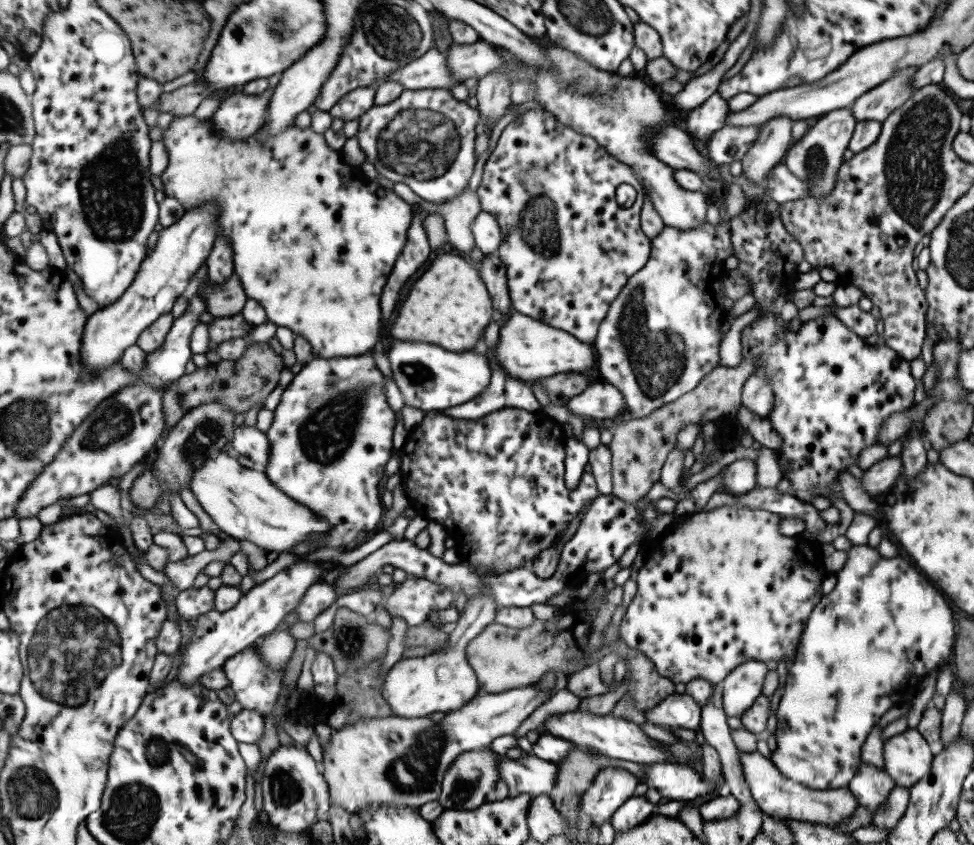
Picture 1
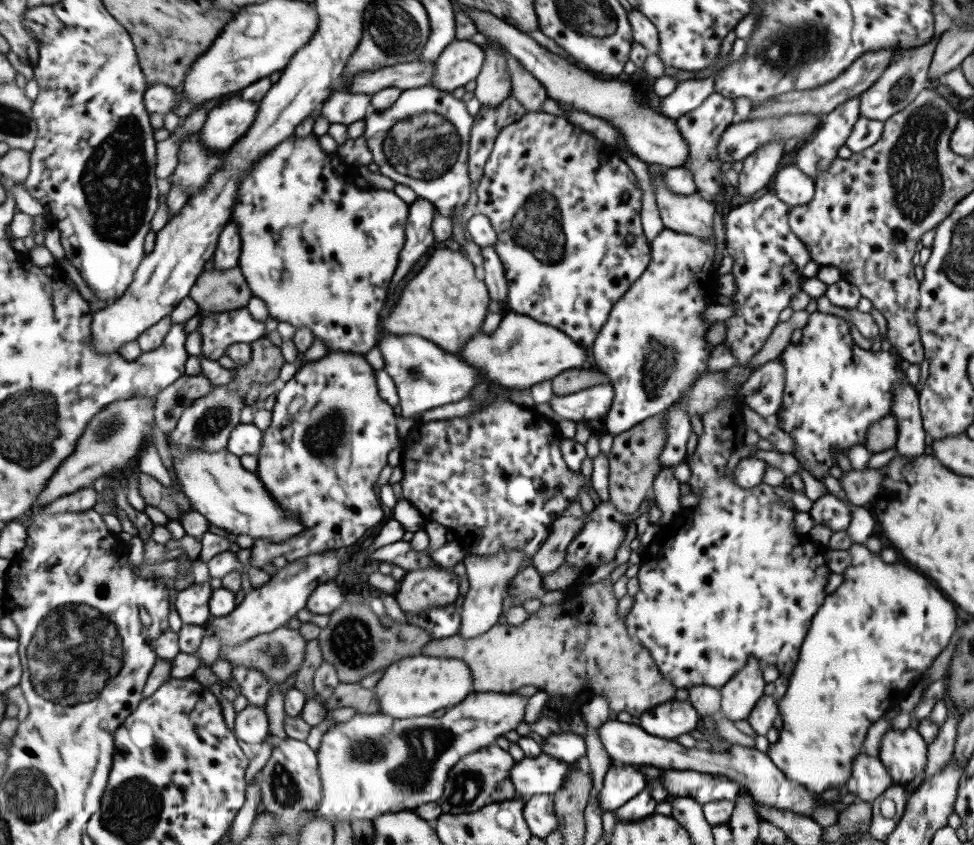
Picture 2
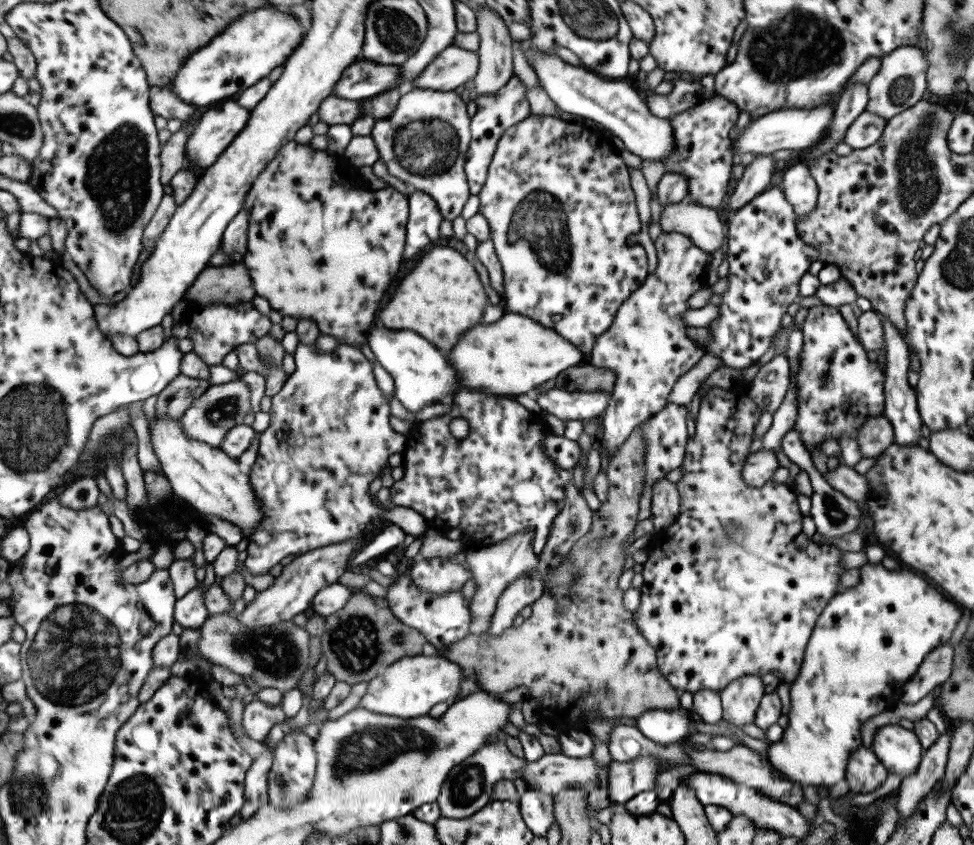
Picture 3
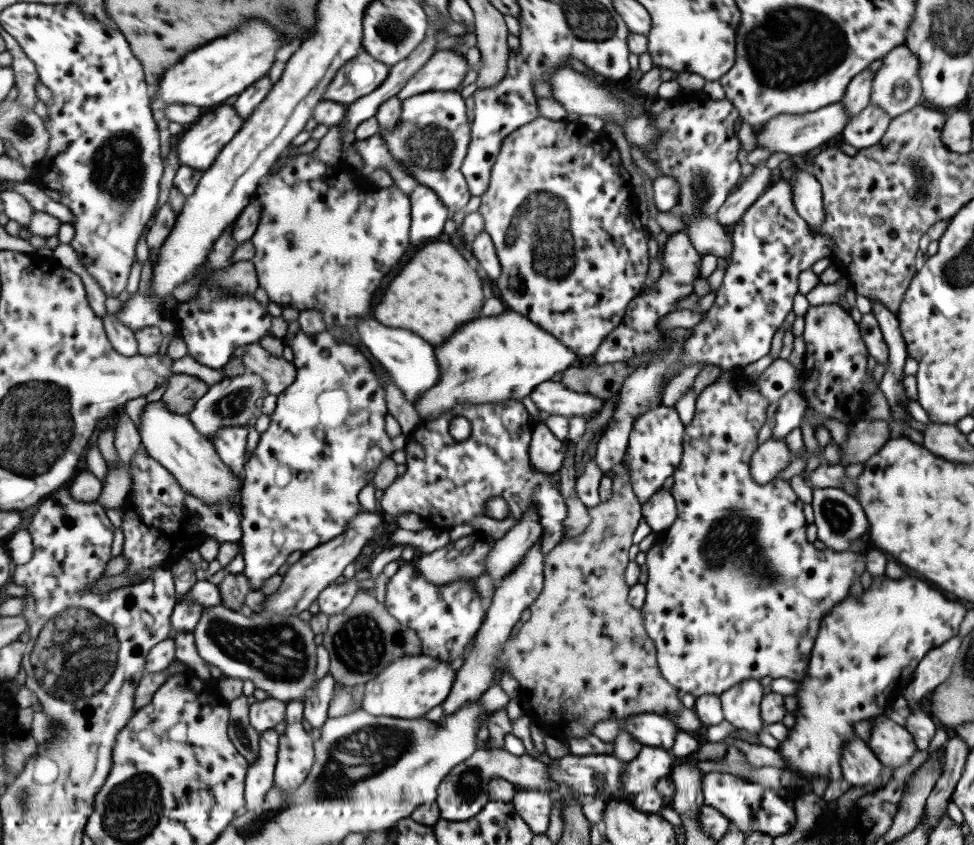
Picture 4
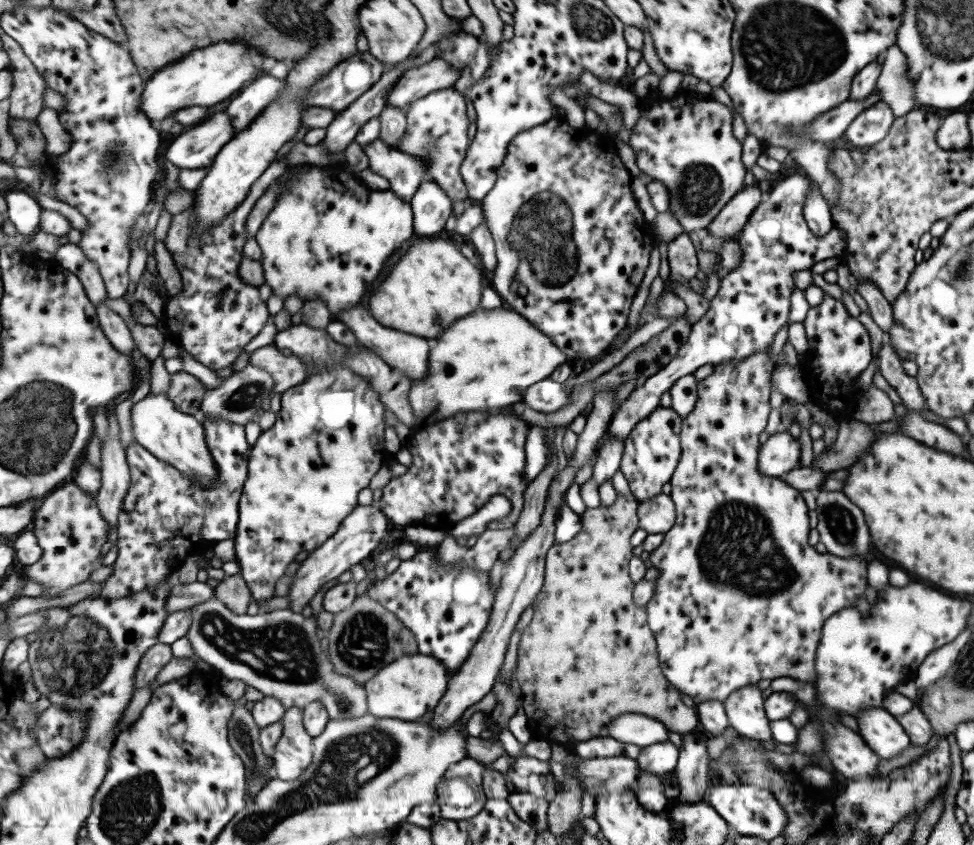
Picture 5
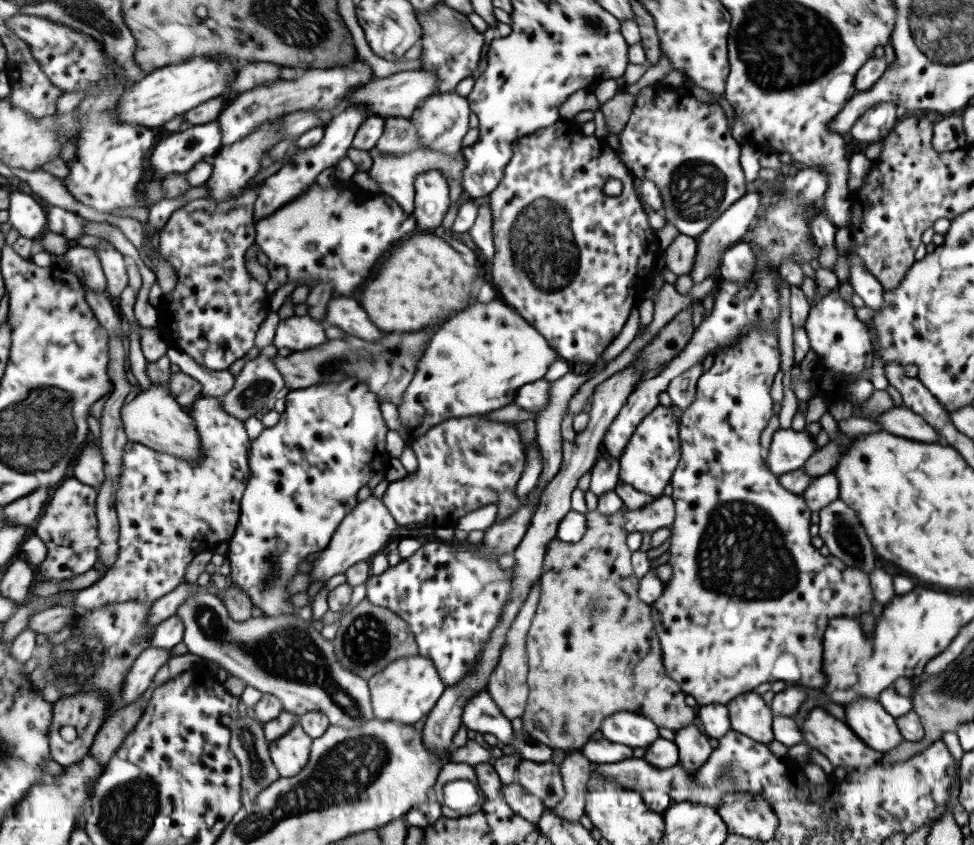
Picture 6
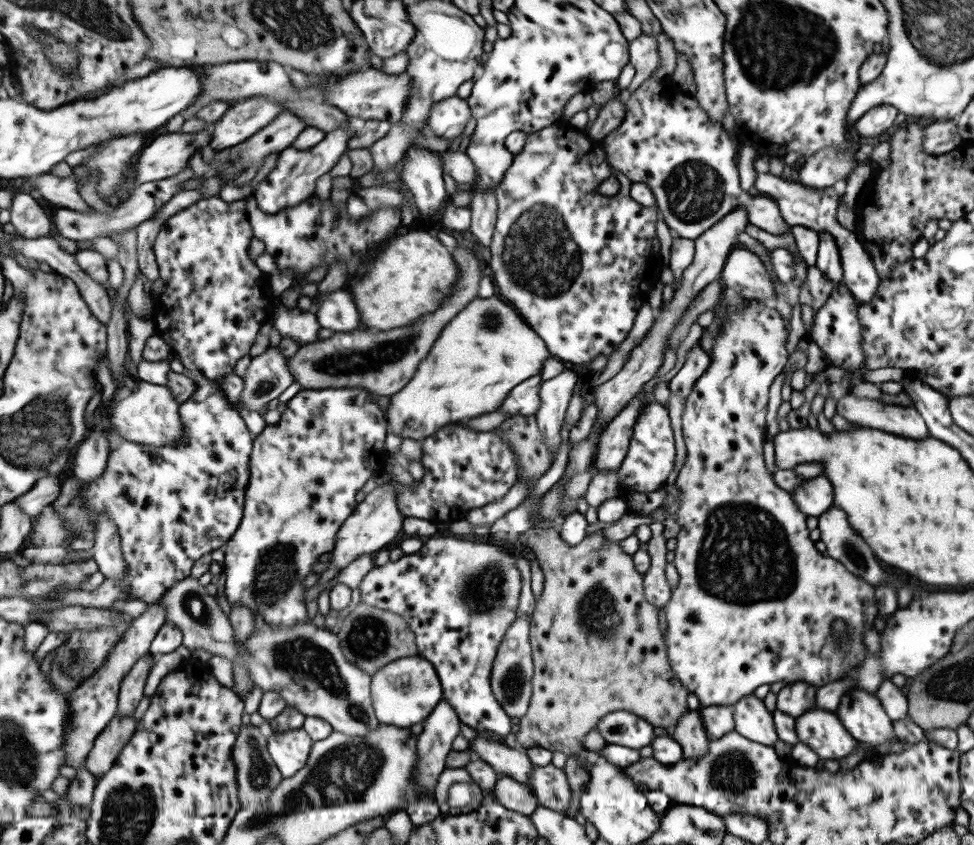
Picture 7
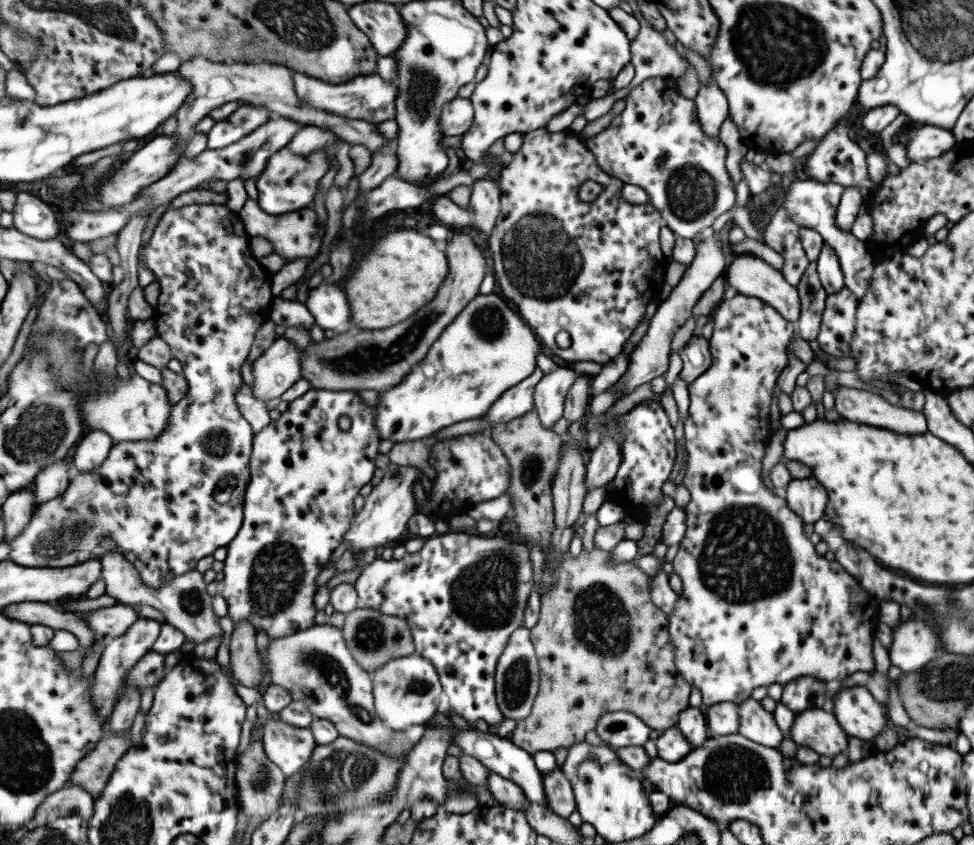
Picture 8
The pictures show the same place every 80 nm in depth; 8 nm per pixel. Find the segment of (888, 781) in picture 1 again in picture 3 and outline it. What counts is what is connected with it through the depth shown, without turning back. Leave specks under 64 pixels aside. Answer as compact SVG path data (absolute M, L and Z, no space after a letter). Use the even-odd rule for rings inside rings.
M859 745L851 751L845 766L845 780L851 794L873 792L886 778L887 772L873 755L871 748Z

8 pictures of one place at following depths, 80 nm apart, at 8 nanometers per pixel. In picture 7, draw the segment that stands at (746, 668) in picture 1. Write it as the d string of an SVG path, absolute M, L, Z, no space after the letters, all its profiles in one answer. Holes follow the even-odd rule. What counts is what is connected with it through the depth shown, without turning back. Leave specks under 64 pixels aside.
M753 693L742 696L730 707L732 708L734 731L739 735L768 747L771 747L778 739L772 723L772 712L767 710L763 701L755 697Z

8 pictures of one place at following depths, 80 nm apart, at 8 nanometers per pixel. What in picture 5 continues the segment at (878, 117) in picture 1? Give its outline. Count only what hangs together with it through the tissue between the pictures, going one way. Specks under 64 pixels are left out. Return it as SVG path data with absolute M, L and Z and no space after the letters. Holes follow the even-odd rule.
M891 45L885 50L880 74L875 84L879 101L884 102L894 117L907 114L915 104L913 85L907 78L908 64L905 54L898 46Z

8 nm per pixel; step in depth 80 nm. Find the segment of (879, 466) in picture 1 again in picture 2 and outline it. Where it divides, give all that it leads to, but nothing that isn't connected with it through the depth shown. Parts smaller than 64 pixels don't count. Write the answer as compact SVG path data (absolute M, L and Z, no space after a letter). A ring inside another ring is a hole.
M878 467L873 469L864 469L857 471L851 469L850 471L843 471L842 477L837 478L843 492L850 502L856 507L865 506L869 500L871 500L877 493L880 484L884 479L884 468Z

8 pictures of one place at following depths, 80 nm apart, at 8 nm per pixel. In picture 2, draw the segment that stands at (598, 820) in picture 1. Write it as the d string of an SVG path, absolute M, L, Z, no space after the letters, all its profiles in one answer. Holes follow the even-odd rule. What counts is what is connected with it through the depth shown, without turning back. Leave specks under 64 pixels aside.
M609 765L603 786L597 794L599 809L601 812L619 810L627 803L627 800L636 796L647 786L645 777L639 772L640 766L631 765Z

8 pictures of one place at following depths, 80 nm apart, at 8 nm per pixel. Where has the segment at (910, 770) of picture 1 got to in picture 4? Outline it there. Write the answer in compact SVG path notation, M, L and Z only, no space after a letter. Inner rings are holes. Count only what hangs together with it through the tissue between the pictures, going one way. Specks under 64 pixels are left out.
M883 714L882 717L878 715L871 719L874 719L873 726L866 743L877 761L889 769L907 764L917 749L911 734Z

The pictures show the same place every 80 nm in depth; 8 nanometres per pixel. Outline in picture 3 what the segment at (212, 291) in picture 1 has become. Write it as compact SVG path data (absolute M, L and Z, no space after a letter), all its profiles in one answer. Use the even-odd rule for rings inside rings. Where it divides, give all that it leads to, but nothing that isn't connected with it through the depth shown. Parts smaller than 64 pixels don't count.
M239 262L207 267L183 298L205 306L247 303L252 302L255 296L257 294L253 287L253 277L247 265Z

